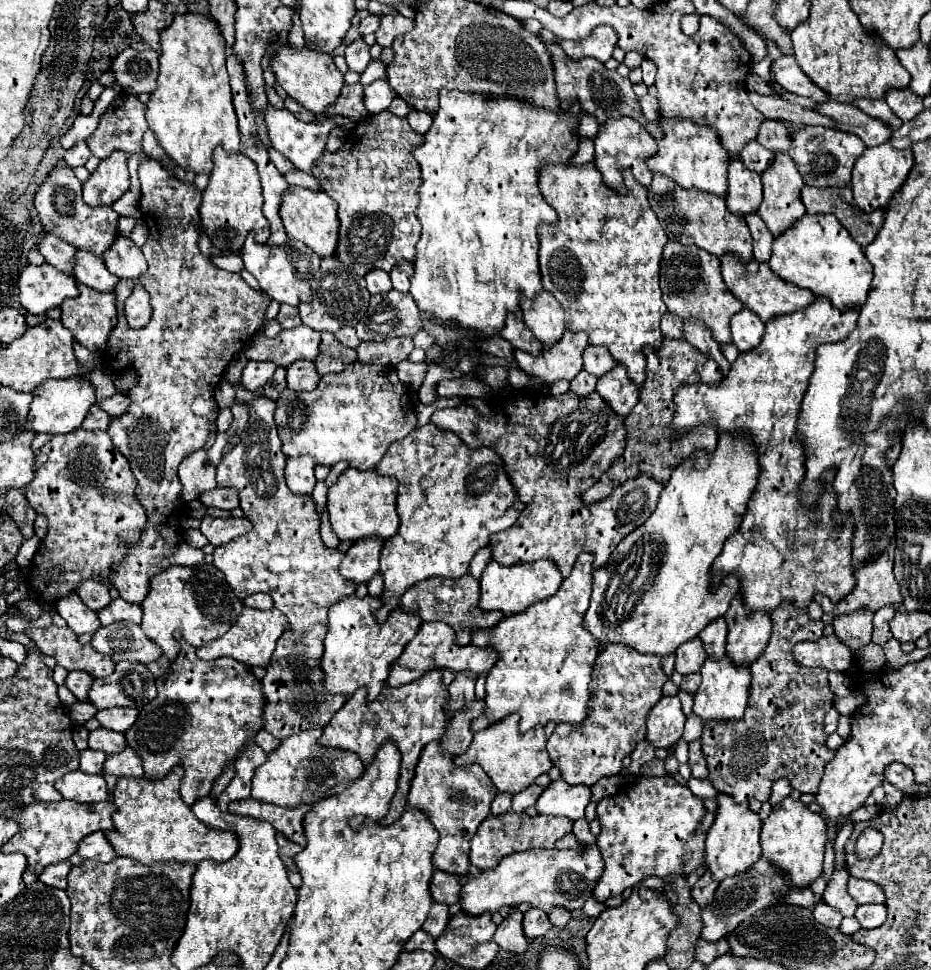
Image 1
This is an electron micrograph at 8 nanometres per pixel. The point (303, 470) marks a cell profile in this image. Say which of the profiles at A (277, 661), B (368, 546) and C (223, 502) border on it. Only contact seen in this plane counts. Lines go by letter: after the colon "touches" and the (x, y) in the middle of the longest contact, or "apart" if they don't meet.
A: touches (287, 485)
B: apart
C: apart

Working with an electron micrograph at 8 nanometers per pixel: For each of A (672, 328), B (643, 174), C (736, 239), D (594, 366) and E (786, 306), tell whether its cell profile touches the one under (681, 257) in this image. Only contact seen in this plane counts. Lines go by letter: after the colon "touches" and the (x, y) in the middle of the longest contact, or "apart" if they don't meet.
A: touches (676, 316)
B: apart
C: touches (695, 247)
D: apart
E: touches (727, 287)

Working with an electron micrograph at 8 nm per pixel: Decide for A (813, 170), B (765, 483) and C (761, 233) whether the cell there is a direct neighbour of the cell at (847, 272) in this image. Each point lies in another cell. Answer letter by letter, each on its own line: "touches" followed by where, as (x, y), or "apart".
A: apart
B: touches (836, 307)
C: touches (771, 249)

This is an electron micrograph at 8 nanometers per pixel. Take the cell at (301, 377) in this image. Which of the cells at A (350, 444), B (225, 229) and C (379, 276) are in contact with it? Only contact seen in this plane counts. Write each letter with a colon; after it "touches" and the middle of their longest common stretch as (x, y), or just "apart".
A: touches (304, 390)
B: apart
C: apart

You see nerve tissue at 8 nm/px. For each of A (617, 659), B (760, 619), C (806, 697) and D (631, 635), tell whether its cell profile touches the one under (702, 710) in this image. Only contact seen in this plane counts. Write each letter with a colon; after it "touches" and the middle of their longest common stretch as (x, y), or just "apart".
A: apart
B: touches (734, 664)
C: touches (745, 707)
D: apart

